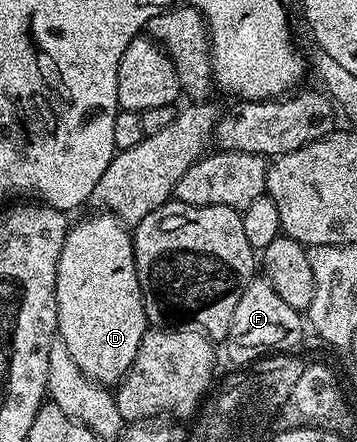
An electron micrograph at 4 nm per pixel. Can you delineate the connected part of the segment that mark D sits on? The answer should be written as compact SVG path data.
M104 214L101 216L104 216L101 220L80 220L77 224L75 221L64 236L64 245L56 263L56 327L59 343L64 344L66 350L70 350L70 358L74 358L74 362L78 362L78 370L82 370L82 374L86 374L98 384L115 386L123 380L125 374L130 370L130 366L134 362L134 354L138 354L138 346L150 325L148 315L144 309L142 290L138 282L138 270L134 262L134 250L132 249L132 238L129 229L111 215Z

